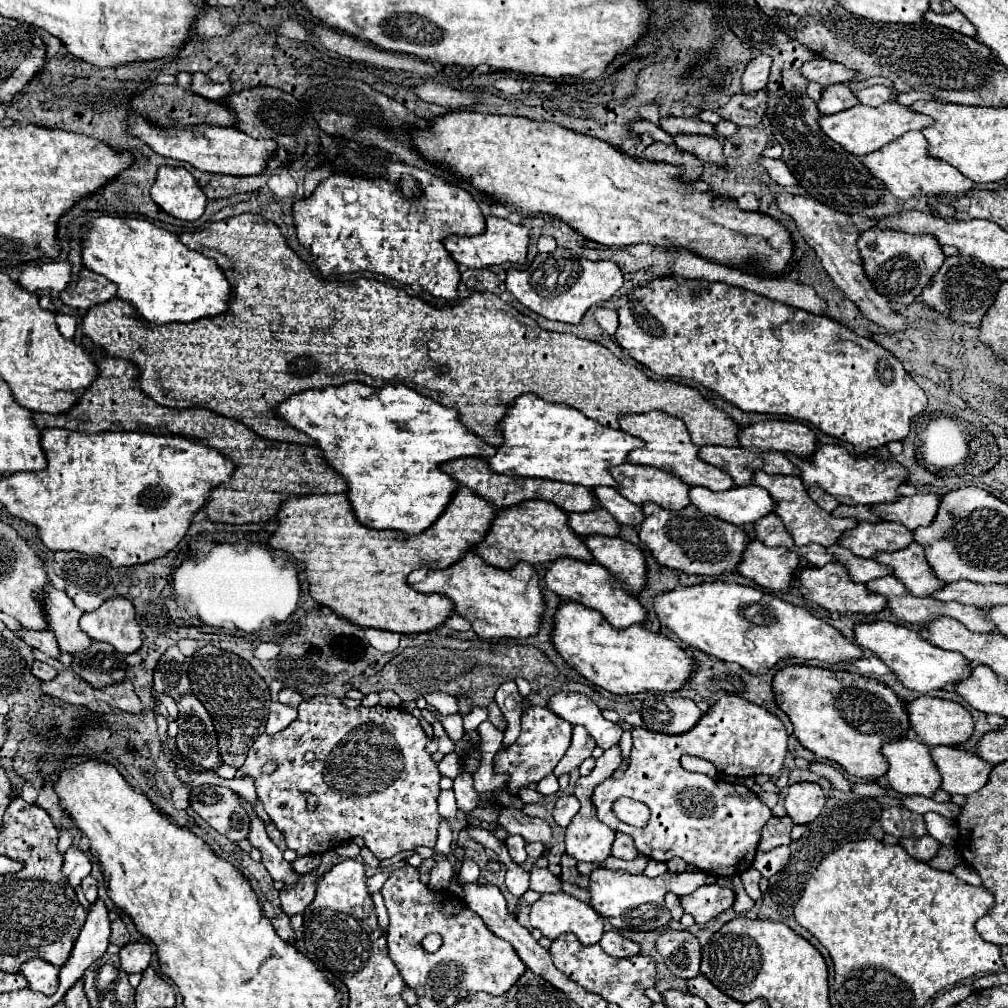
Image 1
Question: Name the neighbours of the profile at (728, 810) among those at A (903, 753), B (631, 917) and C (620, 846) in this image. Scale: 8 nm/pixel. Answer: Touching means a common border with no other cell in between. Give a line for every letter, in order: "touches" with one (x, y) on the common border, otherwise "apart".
A: apart
B: touches (707, 873)
C: touches (632, 838)

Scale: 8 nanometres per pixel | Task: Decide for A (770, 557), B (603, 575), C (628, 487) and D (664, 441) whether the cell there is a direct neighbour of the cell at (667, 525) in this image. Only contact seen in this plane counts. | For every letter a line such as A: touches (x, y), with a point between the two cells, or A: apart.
A: touches (741, 555)
B: apart
C: touches (665, 508)
D: apart

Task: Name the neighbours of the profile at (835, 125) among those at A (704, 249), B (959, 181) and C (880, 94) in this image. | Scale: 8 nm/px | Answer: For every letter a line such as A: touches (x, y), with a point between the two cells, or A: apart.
A: apart
B: touches (891, 142)
C: touches (879, 104)

